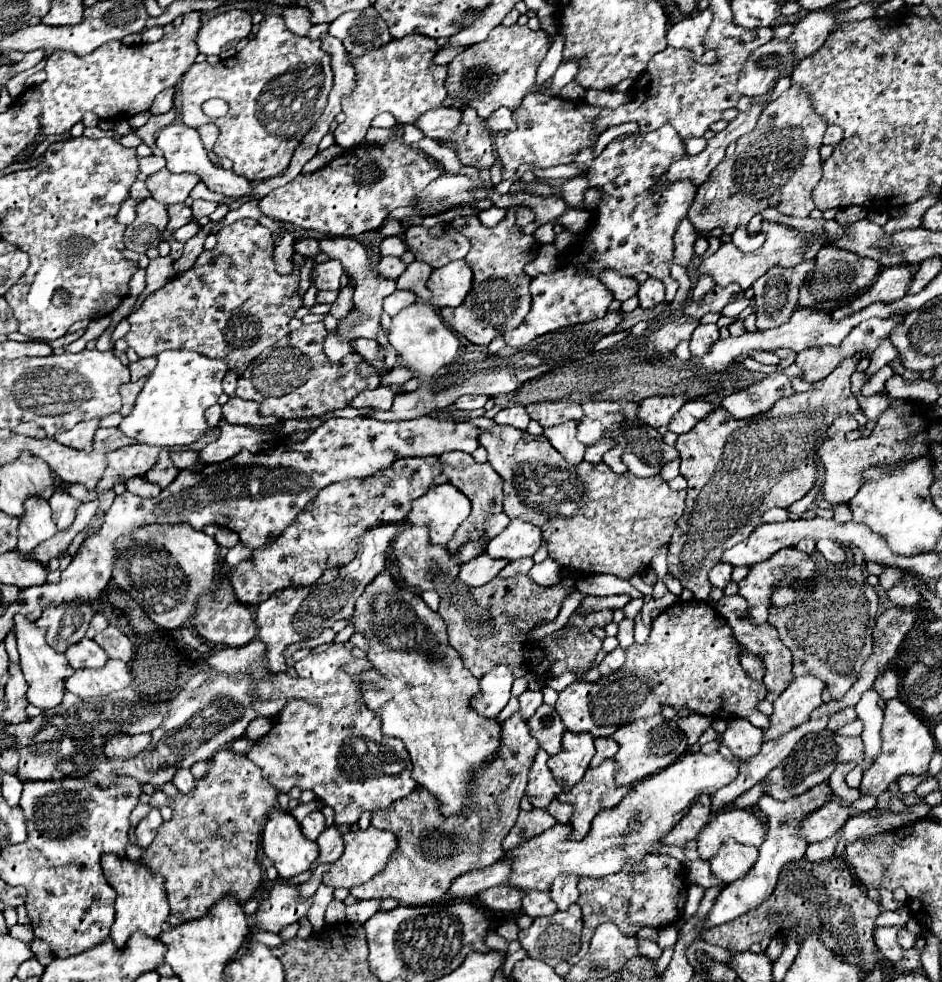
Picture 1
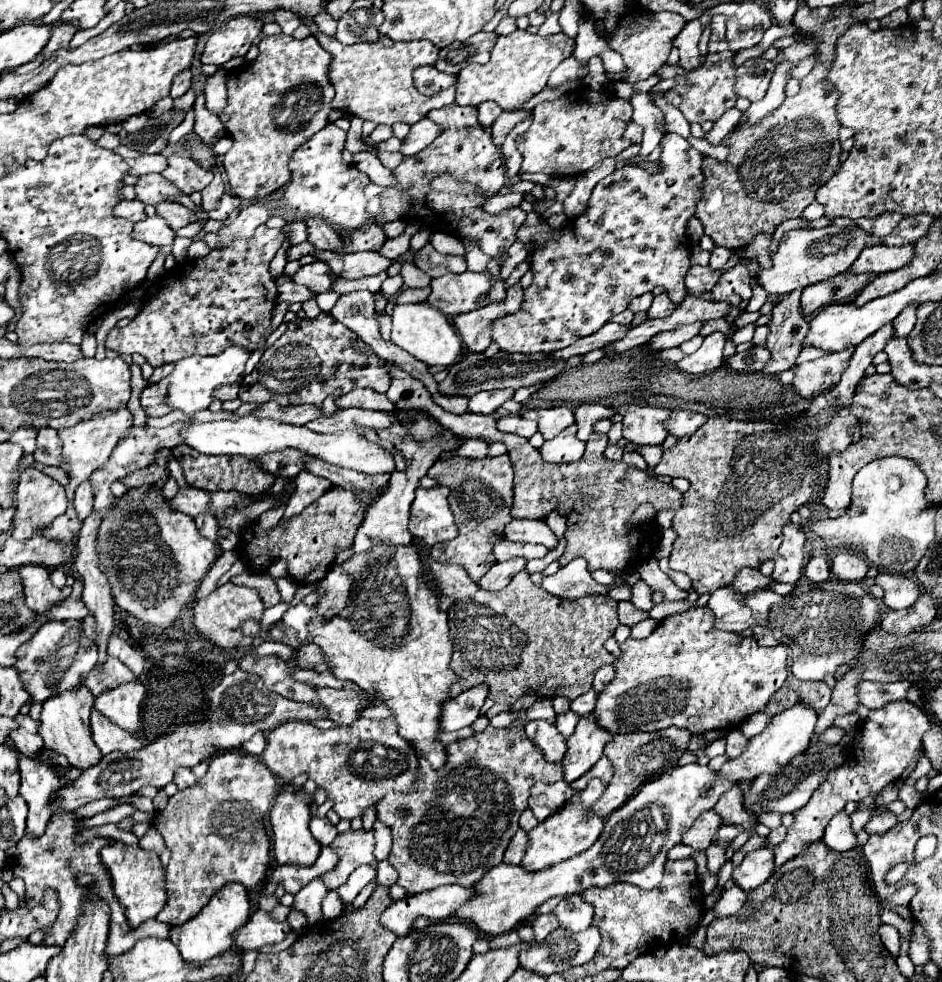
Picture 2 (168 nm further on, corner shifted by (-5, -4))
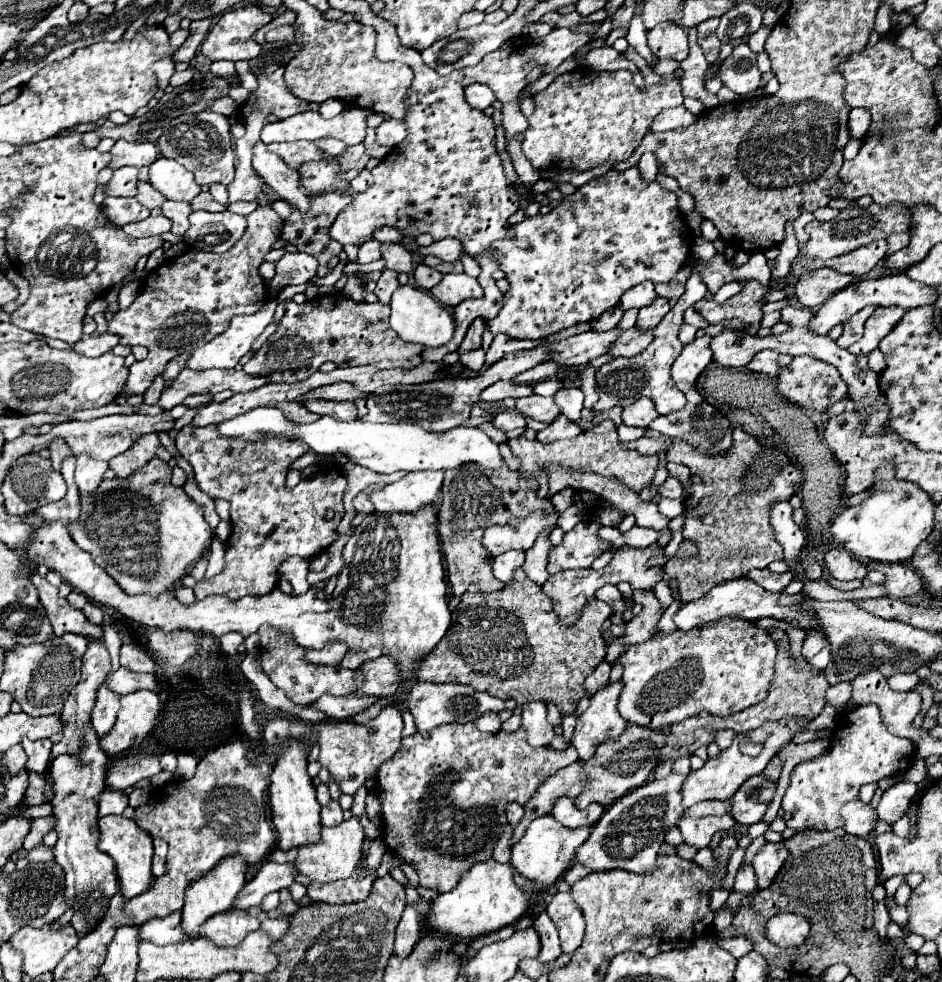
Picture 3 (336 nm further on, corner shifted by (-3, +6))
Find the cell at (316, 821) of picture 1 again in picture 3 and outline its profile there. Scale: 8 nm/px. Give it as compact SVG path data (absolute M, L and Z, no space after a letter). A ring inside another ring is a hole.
M330 801L328 805L322 807L322 825L324 827L334 827L342 821L342 809L338 805L338 801Z

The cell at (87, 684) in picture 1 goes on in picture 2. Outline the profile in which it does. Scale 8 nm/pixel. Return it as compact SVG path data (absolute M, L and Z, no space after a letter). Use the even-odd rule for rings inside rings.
M126 683L118 689L106 691L94 699L94 707L110 717L118 727L136 733L140 727L140 709L144 701L144 687L140 683Z

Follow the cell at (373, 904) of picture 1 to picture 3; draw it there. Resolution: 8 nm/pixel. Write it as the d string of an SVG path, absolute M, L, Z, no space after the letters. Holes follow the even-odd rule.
M406 905L402 919L396 927L396 943L394 943L394 953L400 953L400 957L404 957L404 953L408 953L408 949L412 949L412 945L420 939L420 913L416 909L416 905Z

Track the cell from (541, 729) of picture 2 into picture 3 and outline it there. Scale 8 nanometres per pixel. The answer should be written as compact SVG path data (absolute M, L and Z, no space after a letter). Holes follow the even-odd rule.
M530 701L522 709L522 725L528 733L530 745L550 745L554 739L554 727L546 719L546 703L544 701Z

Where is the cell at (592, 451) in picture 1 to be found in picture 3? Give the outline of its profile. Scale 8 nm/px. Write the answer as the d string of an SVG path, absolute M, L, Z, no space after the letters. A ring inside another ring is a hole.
M626 425L618 427L618 439L620 439L620 443L636 441L636 439L642 437L642 433L644 433L644 429L634 429L634 427L626 427Z

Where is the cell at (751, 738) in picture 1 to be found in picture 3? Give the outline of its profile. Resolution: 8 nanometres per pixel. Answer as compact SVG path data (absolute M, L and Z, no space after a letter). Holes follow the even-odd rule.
M724 729L724 731L718 731L718 733L716 733L716 745L718 745L720 749L728 749L728 747L732 745L734 737L736 737L736 733L734 733L732 729Z

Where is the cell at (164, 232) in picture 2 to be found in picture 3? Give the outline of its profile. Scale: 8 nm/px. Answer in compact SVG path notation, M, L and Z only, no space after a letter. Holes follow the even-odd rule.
M152 213L144 221L128 223L122 229L130 237L150 237L150 235L160 235L160 233L170 231L172 229L172 221L168 217L164 217L162 213Z

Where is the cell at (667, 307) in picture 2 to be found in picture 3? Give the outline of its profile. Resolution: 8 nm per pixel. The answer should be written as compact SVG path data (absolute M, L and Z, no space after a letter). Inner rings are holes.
M656 297L656 301L654 301L652 305L640 309L636 327L640 327L640 329L652 329L652 327L656 327L656 325L662 321L662 317L664 317L668 311L670 311L668 299Z

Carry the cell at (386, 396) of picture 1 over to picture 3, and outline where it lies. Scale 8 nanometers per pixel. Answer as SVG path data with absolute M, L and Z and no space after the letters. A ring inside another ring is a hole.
M332 383L332 385L324 385L320 389L314 389L308 395L298 397L298 401L308 399L308 397L326 397L330 401L356 401L356 399L368 399L370 393L362 393L350 383Z

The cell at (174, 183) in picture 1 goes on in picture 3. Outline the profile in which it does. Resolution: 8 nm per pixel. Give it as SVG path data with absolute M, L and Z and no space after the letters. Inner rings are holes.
M120 167L114 171L110 183L106 183L106 195L116 197L136 197L138 167Z

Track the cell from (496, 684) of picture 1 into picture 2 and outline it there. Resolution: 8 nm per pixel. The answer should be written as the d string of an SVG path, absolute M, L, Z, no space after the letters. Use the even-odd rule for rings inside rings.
M476 685L458 697L446 699L446 703L442 703L442 731L458 731L462 727L470 727L480 715L486 695L488 687Z

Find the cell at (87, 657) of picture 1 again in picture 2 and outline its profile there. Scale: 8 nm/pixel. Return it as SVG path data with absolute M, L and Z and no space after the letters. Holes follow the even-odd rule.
M108 657L104 667L96 667L88 673L84 685L92 691L92 697L102 695L102 691L120 687L122 683L134 683L138 681L138 677L134 673L130 673L130 669L126 669L118 659Z

